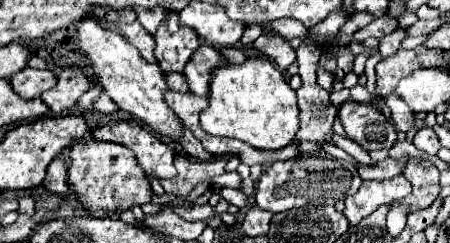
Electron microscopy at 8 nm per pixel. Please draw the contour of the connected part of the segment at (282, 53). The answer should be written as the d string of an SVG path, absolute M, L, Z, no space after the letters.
M261 35L255 43L253 49L259 55L269 55L269 59L273 59L273 63L277 65L279 71L285 71L293 61L295 61L295 49L289 45L287 39L283 37L269 37L269 35Z

